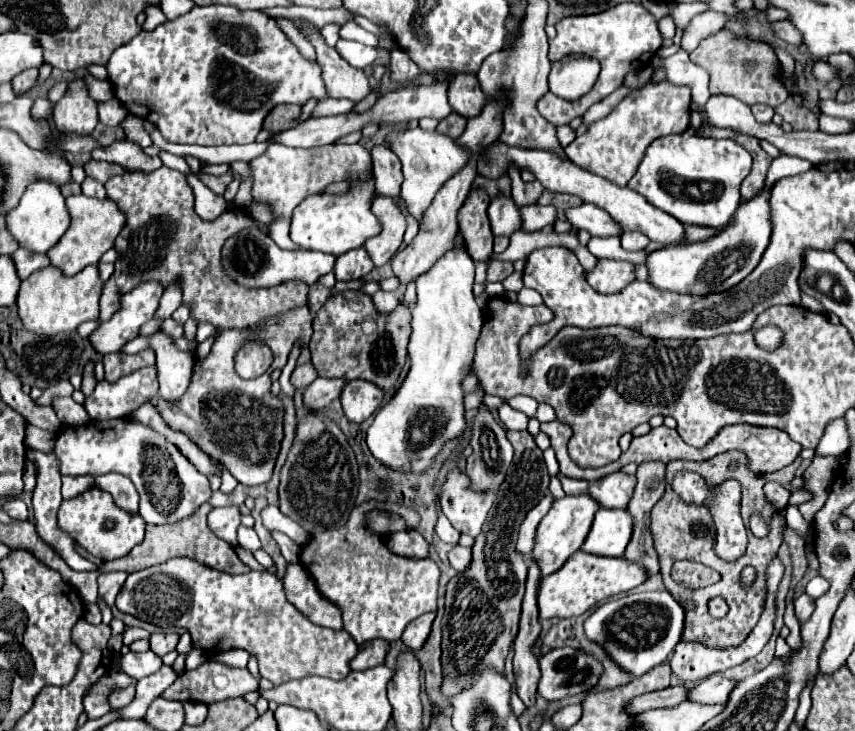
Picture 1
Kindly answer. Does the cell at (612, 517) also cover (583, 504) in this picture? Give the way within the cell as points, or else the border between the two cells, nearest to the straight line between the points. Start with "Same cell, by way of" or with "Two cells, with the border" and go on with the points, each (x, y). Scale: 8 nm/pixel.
Two cells, with the border (581, 549), (581, 546), (583, 546), (585, 540), (587, 539), (587, 536), (589, 535), (591, 526), (593, 525), (595, 519), (595, 514), (602, 507)

